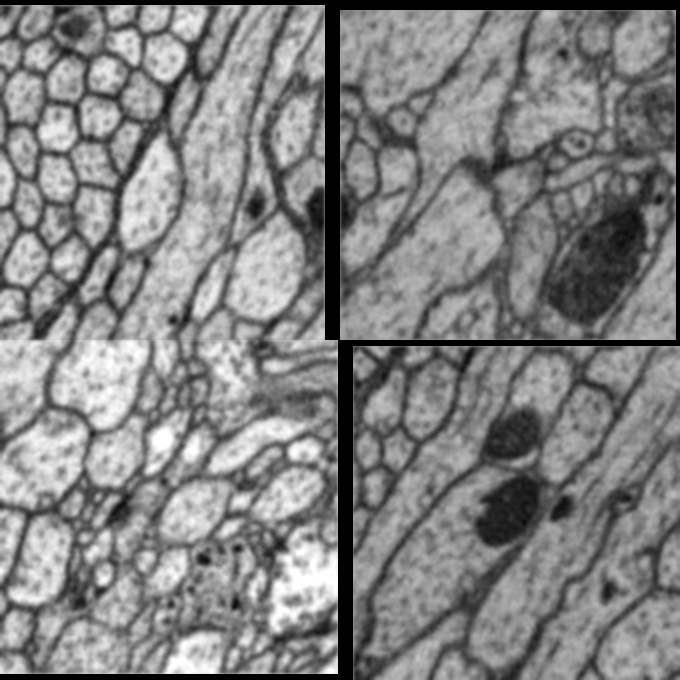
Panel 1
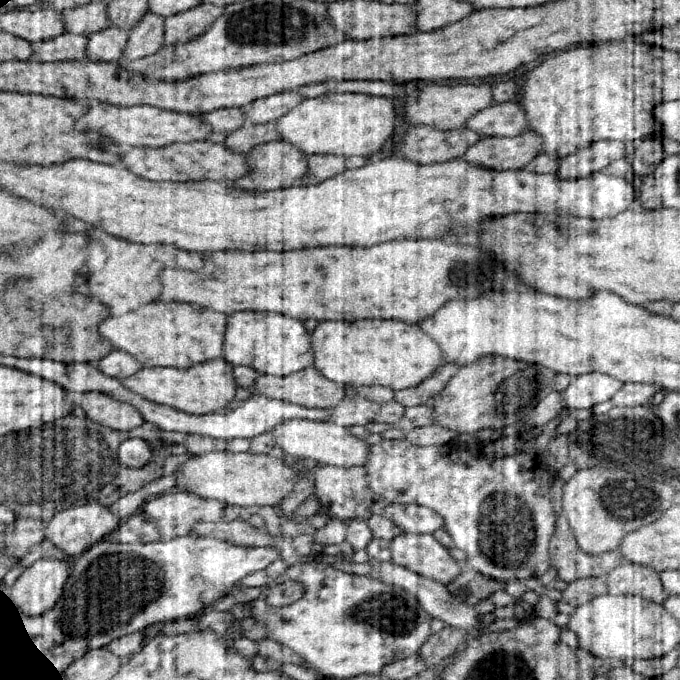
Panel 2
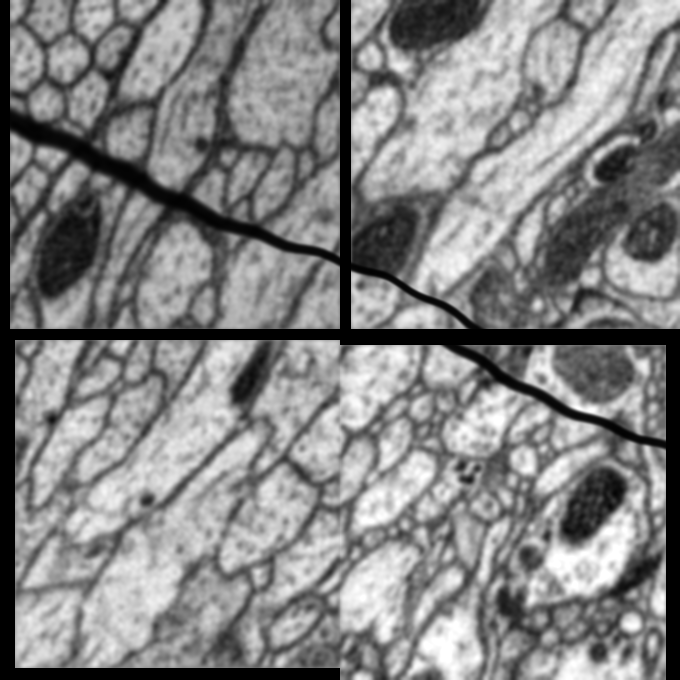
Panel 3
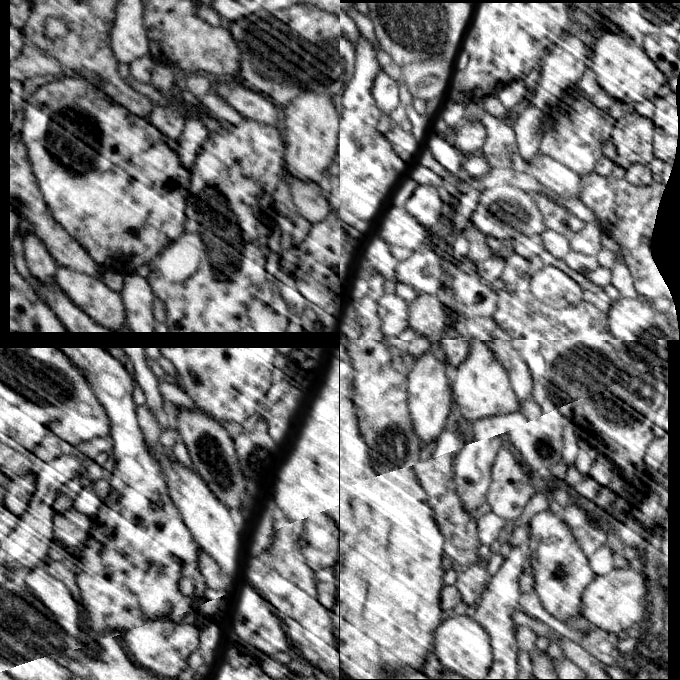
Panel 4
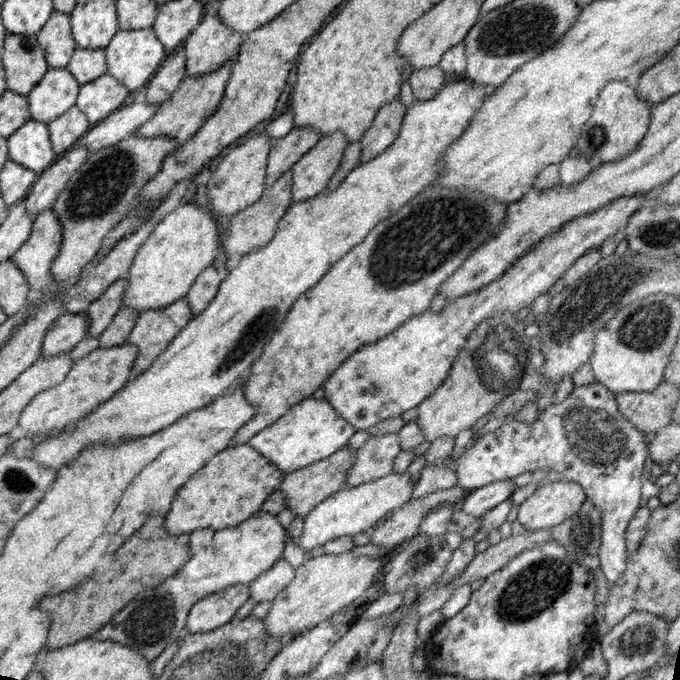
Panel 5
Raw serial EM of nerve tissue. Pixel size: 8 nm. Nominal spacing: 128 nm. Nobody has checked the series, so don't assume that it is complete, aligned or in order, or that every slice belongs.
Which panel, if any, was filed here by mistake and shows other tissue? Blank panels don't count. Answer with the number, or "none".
4

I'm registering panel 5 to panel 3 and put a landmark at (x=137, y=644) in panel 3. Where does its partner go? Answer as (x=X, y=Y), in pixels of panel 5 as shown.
(x=58, y=585)

